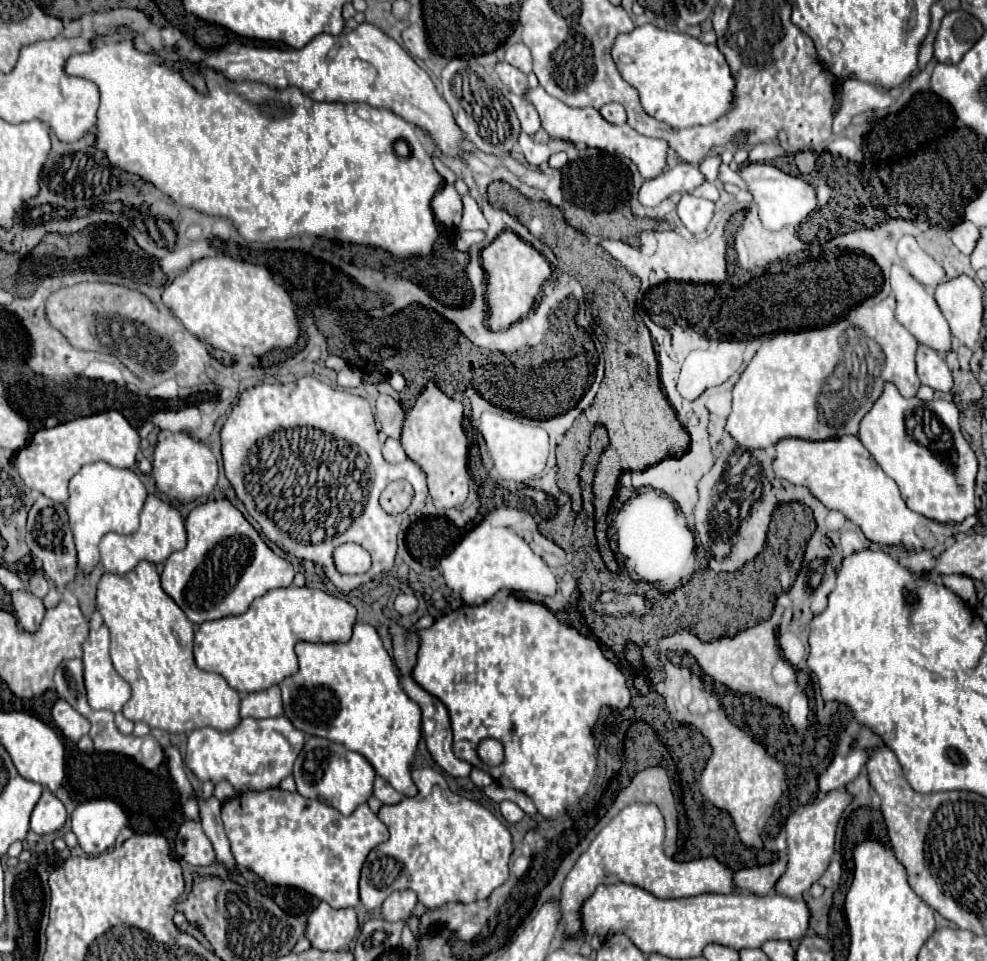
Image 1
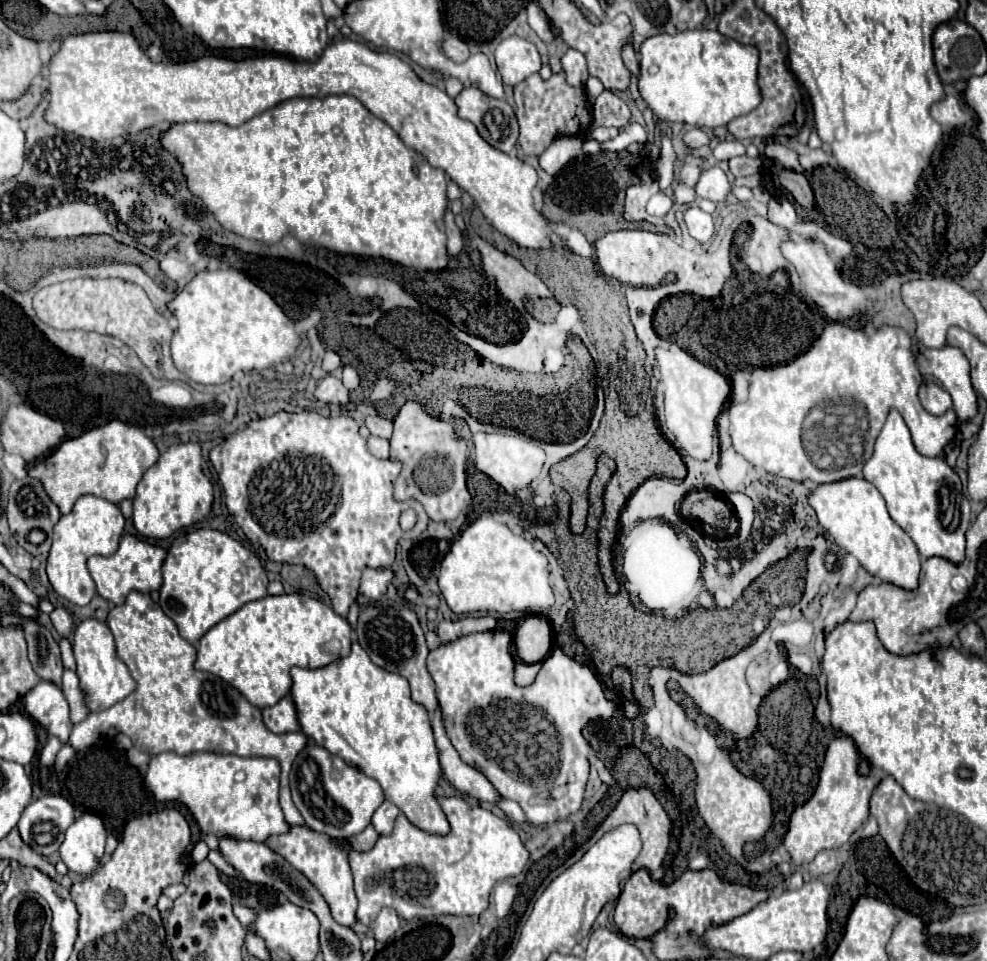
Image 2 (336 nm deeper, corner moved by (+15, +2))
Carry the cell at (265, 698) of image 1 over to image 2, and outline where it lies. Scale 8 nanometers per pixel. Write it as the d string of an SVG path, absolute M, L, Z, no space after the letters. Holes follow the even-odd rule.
M287 694L285 698L281 698L275 706L267 706L261 710L263 712L263 722L265 726L275 732L275 734L283 734L283 732L295 732L299 730L299 722L297 722L297 712L293 706L291 696Z

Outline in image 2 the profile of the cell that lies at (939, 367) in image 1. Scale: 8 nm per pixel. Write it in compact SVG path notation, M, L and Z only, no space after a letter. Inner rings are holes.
M923 382L919 386L919 400L923 404L923 408L935 416L945 414L951 408L951 396L947 390L943 390L941 386L933 384L933 382Z

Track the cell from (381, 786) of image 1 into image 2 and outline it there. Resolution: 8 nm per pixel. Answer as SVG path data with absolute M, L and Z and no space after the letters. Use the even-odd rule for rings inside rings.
M385 800L385 802L375 810L371 822L373 822L373 826L375 826L375 830L377 830L379 834L389 834L389 832L393 830L393 822L395 822L397 814L399 814L399 808L397 808L395 804L391 804L389 800Z

